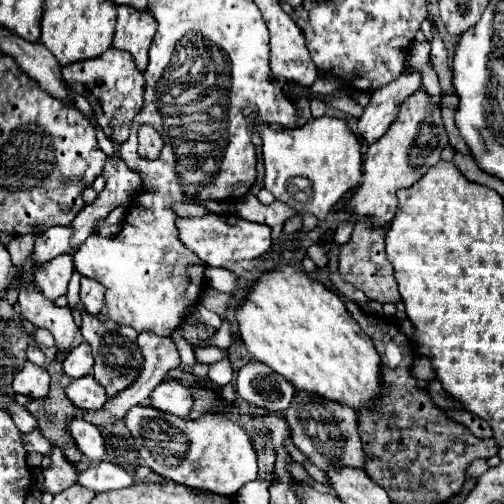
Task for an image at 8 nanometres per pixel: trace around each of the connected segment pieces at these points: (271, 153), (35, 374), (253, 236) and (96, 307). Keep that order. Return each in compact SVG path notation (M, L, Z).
M320 116L294 130L272 130L268 124L254 124L254 130L262 138L266 168L264 188L290 208L298 212L310 212L318 220L324 220L326 214L338 204L338 200L360 184L360 142L344 120Z
M26 362L24 368L18 372L18 376L12 382L12 388L16 394L24 394L30 398L44 398L48 394L50 376L44 368L34 366L32 362Z
M206 214L202 218L178 218L176 228L182 244L186 244L186 248L190 248L208 266L222 266L230 260L254 260L266 254L272 246L270 228L266 224L248 222L238 216Z
M82 278L82 282L80 282L80 302L82 302L82 308L88 314L98 316L104 308L104 288L96 280Z

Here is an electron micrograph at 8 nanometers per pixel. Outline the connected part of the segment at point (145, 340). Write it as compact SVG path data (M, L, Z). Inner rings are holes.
M142 332L138 336L138 346L144 354L144 366L138 380L130 390L122 392L122 396L116 396L104 404L104 412L112 414L116 420L122 420L132 406L146 404L150 392L162 382L164 374L172 368L178 368L178 350L170 336Z

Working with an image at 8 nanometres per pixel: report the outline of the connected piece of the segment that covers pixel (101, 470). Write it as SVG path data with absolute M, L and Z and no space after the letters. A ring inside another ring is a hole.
M102 460L98 464L90 464L84 472L80 472L76 482L94 492L110 492L110 490L132 486L134 478L126 470L114 466L112 462Z

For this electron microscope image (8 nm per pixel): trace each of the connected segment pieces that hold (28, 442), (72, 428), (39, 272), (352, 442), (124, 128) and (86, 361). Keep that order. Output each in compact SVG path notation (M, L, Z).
M36 429L30 434L22 434L22 442L24 442L24 448L29 452L38 452L40 454L50 453L52 446L50 442L44 438L39 429Z
M72 416L70 420L66 420L66 430L72 434L80 452L86 454L90 460L100 460L104 456L104 438L94 424L82 420L80 416Z
M60 254L58 258L54 258L54 260L36 268L36 272L34 272L36 286L40 288L40 292L48 300L56 300L58 296L66 294L72 272L74 272L72 256L70 254Z
M298 390L284 412L284 420L290 428L290 438L294 446L298 446L310 462L318 468L326 470L330 464L354 464L354 468L362 468L362 442L358 440L358 424L356 412L348 406L342 406L334 400L318 396L314 392Z
M110 48L98 58L64 66L62 76L64 82L70 86L70 90L74 90L76 94L84 96L90 102L104 134L116 144L126 142L130 134L132 116L136 116L138 108L142 108L142 92L144 92L144 76L134 68L132 56L128 52Z
M82 342L74 348L70 348L64 356L64 372L66 376L70 378L82 378L86 374L92 372L92 366L94 366L94 358L92 358L92 350L90 350L90 344Z

